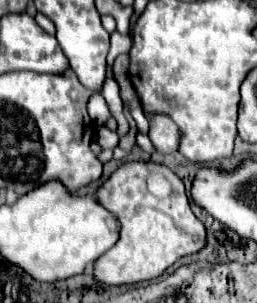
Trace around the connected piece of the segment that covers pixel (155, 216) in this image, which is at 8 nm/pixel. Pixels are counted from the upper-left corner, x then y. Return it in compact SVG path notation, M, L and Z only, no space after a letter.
M135 160L119 166L99 188L97 200L121 220L121 238L95 262L95 278L105 284L137 284L161 276L177 258L205 246L205 226L191 212L185 184L163 164Z

